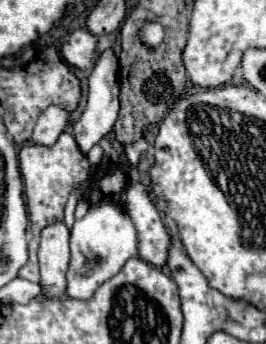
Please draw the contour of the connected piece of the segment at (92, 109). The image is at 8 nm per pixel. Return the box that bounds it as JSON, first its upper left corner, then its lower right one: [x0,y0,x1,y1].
[73,49,119,153]

